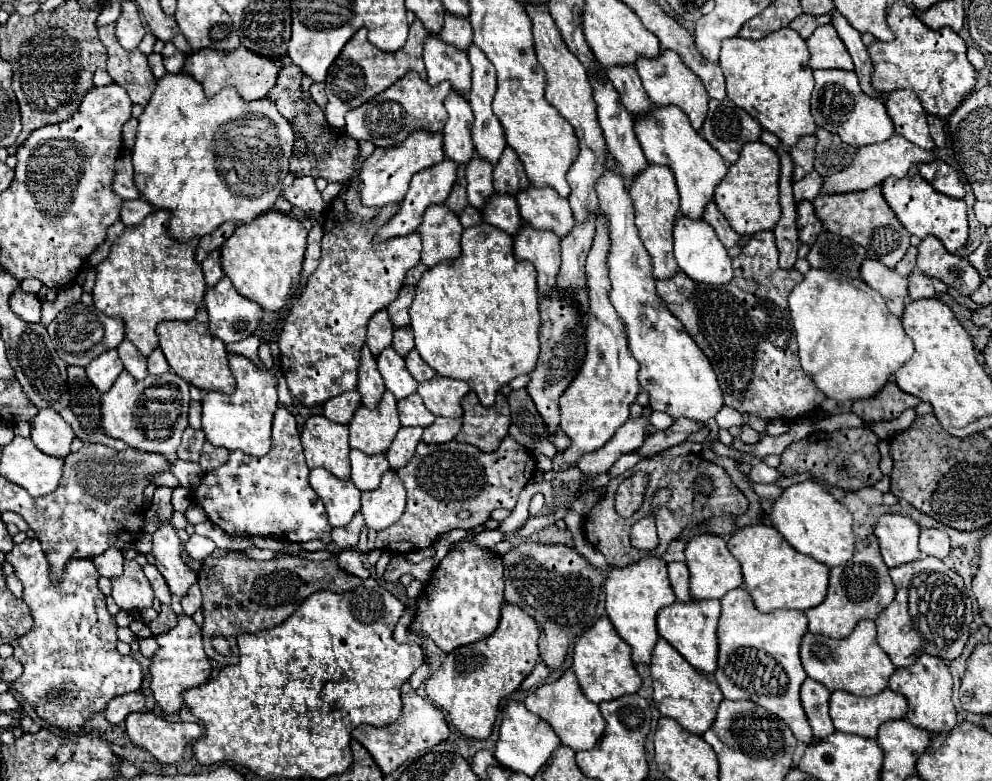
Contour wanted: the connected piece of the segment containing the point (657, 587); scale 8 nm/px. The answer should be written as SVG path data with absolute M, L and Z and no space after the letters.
M646 555L638 563L616 567L610 571L606 583L606 615L612 619L616 633L632 647L634 663L650 663L652 649L658 641L656 613L676 601L668 581L668 563L662 557Z

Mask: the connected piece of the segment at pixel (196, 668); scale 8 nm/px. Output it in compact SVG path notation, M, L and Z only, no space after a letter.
M178 615L178 625L174 629L170 629L168 633L158 635L156 641L158 641L160 649L152 657L152 665L150 665L152 693L164 713L176 713L184 707L184 699L182 699L184 691L200 687L210 679L212 663L204 653L200 627L188 615Z

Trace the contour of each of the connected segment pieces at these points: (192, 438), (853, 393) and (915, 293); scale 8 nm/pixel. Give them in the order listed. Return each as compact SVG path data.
M186 429L182 435L182 443L178 447L178 457L184 461L198 461L200 451L202 451L202 443L204 443L202 431Z
M810 269L804 275L804 281L790 293L790 313L800 347L798 355L802 369L814 379L816 387L826 397L836 401L856 401L876 395L884 387L884 383L890 381L896 369L900 369L914 353L914 343L906 335L900 319L890 313L882 295L878 295L878 291L874 291L862 279L850 279L846 275L822 269Z
M914 271L908 277L908 297L910 299L924 299L924 297L934 297L934 287L930 283L930 277Z

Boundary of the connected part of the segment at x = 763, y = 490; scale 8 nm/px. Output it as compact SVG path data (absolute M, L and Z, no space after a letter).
M748 477L748 483L750 483L750 487L754 489L754 493L758 493L758 497L776 499L776 497L782 493L782 489L780 489L780 487L776 487L776 485L762 485L762 483L754 483L750 477Z

